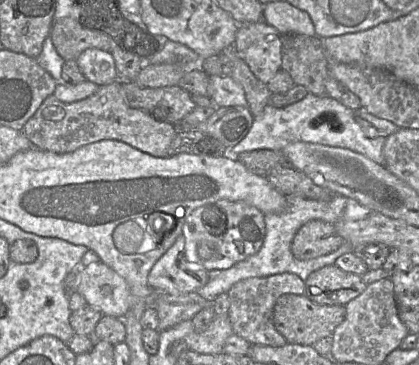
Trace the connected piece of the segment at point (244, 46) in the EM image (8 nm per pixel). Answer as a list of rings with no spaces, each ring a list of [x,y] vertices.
[[[263,20],[238,25],[233,47],[252,73],[265,84],[281,69],[281,35]]]

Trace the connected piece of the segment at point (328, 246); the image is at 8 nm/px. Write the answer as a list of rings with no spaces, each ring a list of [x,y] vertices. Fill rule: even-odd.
[[[310,220],[295,234],[291,251],[297,259],[309,260],[337,250],[343,242],[334,224]]]

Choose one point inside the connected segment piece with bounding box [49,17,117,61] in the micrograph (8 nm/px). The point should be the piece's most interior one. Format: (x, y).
(70, 38)

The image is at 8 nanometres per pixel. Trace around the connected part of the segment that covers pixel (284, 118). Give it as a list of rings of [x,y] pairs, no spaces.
[[[308,93],[302,100],[283,108],[265,106],[262,113],[254,117],[247,135],[229,153],[237,156],[243,152],[261,149],[281,151],[289,143],[307,142],[347,148],[384,166],[385,140],[385,137],[368,138],[355,120],[354,110],[327,95],[316,96]]]

